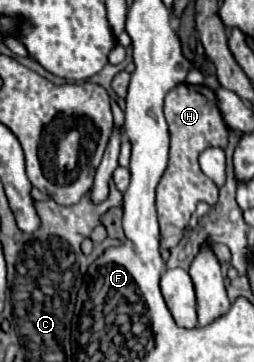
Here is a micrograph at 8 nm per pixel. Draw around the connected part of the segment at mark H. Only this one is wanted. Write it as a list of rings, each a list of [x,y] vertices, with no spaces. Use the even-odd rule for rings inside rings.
[[[179,84],[165,96],[165,120],[169,124],[171,134],[171,152],[169,152],[169,166],[159,180],[157,186],[157,216],[161,228],[161,248],[169,250],[177,246],[185,234],[191,214],[195,212],[197,202],[217,202],[217,186],[211,182],[199,168],[199,154],[209,146],[227,146],[229,128],[221,118],[217,108],[215,92],[207,86],[193,86],[193,84]]]

